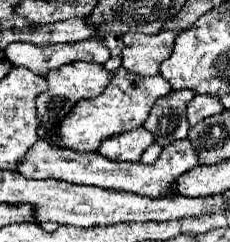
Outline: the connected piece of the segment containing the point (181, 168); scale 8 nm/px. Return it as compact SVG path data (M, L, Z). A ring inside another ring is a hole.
M39 139L21 161L17 173L21 173L23 177L33 177L33 179L53 177L53 179L61 179L69 183L95 185L95 187L115 189L115 191L129 191L143 197L169 197L169 195L177 195L177 193L171 193L171 181L175 181L175 177L187 173L187 169L193 169L197 165L197 151L191 147L187 139L169 143L153 165L111 161L99 153L73 153L71 149L53 149L51 145L47 145L47 141Z

